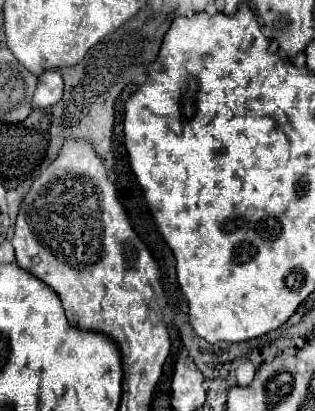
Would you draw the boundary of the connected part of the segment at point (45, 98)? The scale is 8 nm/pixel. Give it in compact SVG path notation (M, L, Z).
M48 70L40 76L40 84L34 92L34 104L38 104L40 108L54 106L62 100L62 94L64 94L62 74L58 70Z

